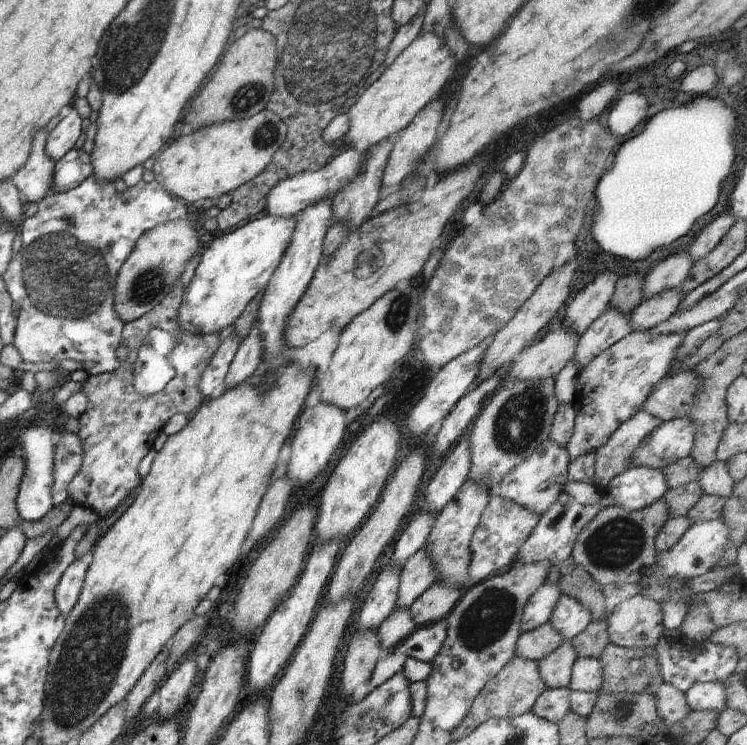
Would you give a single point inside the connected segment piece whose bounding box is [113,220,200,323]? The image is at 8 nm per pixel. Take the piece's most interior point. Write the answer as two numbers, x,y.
159,258

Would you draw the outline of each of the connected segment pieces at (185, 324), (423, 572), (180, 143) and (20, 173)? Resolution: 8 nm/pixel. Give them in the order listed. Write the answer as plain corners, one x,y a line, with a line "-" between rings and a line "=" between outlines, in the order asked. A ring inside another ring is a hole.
268,214
236,230
220,233
211,246
201,252
202,260
185,289
177,319
180,329
205,335
220,333
222,328
232,325
246,306
265,291
292,241
296,226
295,217
=
425,548
418,550
408,563
400,568
396,608
410,608
437,580
433,563
427,558
=
268,109
261,110
252,118
210,124
175,136
176,141
160,152
151,171
170,195
187,205
198,200
218,199
264,172
283,145
287,133
288,127
282,119
=
44,130
36,134
28,161
10,179
22,198
27,200
27,205
47,198
54,185
56,161
45,152
47,136

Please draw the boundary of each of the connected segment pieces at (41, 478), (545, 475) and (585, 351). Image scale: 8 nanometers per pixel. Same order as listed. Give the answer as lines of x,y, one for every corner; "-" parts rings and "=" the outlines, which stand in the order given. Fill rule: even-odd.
32,426
18,438
17,448
25,462
25,470
17,495
17,510
23,520
38,522
53,508
51,487
53,486
53,455
56,436
56,432
49,427
=
547,439
528,459
506,474
494,489
490,489
489,497
503,497
531,514
542,516
558,501
569,482
567,473
570,462
567,448
557,446
551,439
=
612,306
608,308
589,328
579,337
573,357
575,366
582,371
596,356
604,353
631,334
629,317
621,314

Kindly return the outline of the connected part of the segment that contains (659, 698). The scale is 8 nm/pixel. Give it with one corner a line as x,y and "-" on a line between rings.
665,681
654,696
658,715
668,728
684,720
691,712
685,694

